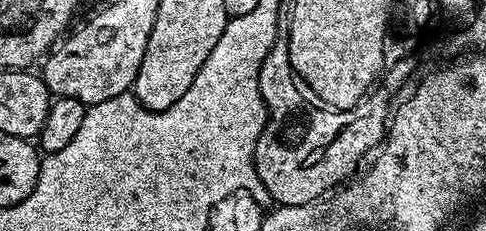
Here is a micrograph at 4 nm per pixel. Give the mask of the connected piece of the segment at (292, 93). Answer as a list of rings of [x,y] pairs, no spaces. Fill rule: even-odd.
[[[288,41],[274,42],[271,52],[267,52],[261,65],[257,87],[262,100],[265,101],[267,117],[265,127],[261,129],[261,135],[255,144],[254,168],[257,173],[256,181],[259,186],[261,182],[262,188],[274,198],[274,203],[283,206],[308,206],[318,201],[322,196],[336,191],[338,187],[348,183],[358,173],[357,165],[360,164],[361,157],[369,149],[372,151],[374,148],[380,147],[387,133],[387,122],[375,122],[379,118],[379,108],[371,108],[367,114],[369,124],[365,124],[363,130],[347,132],[347,136],[333,142],[331,148],[325,152],[325,162],[315,162],[315,164],[289,162],[287,160],[287,156],[289,156],[287,140],[291,136],[287,132],[289,130],[287,122],[291,122],[289,116],[295,116],[295,114],[289,114],[287,110],[291,106],[297,106],[297,94],[301,94],[301,90],[306,90],[306,82],[294,72],[293,65],[289,62]]]

